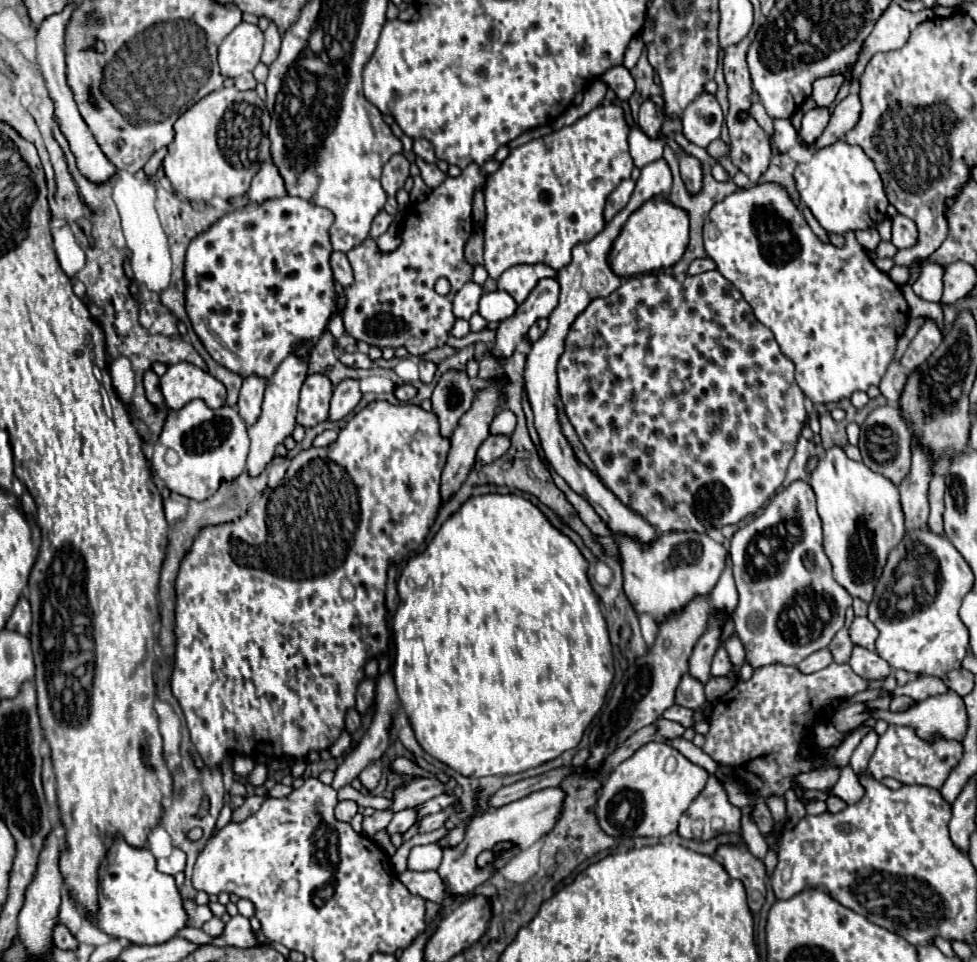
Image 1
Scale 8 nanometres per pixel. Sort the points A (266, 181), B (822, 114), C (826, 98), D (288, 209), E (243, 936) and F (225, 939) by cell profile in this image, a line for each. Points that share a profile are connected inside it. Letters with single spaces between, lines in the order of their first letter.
A
B
C
D
E F

